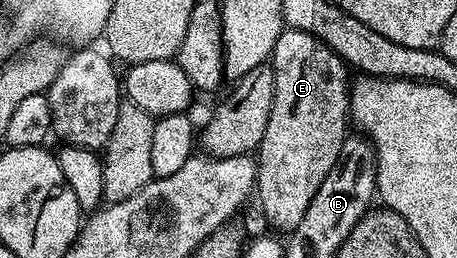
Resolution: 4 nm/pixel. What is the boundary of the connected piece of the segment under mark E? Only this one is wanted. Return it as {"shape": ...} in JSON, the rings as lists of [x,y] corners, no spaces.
{"shape":[[[283,30],[280,38],[276,41],[276,49],[272,56],[272,66],[274,69],[274,96],[272,97],[272,113],[268,117],[268,129],[264,129],[264,137],[260,141],[256,152],[256,162],[258,164],[258,182],[256,184],[256,203],[262,206],[262,215],[275,227],[275,232],[283,231],[289,233],[296,229],[296,225],[300,225],[300,220],[304,217],[304,213],[308,213],[308,205],[312,205],[312,197],[316,197],[316,189],[320,189],[320,185],[324,185],[324,177],[328,177],[328,173],[336,165],[336,161],[340,157],[340,149],[344,145],[344,141],[348,137],[348,130],[352,120],[350,117],[350,88],[352,86],[352,71],[343,59],[336,53],[332,53],[332,49],[328,49],[328,45],[324,45],[324,41],[320,41],[316,37],[312,37],[312,33],[304,33],[303,31]]]}

